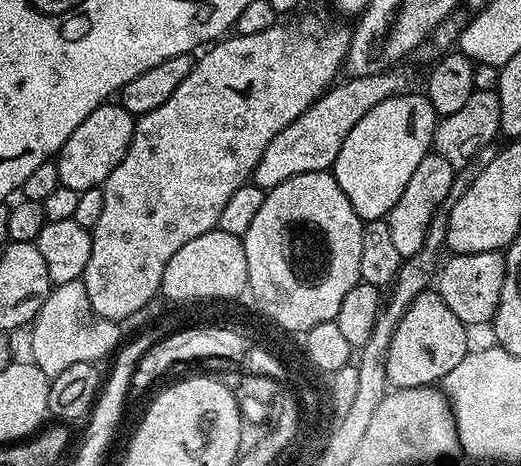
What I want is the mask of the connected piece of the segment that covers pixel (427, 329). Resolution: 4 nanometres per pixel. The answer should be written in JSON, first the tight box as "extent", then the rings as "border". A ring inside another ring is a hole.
{"extent":[386,290,469,389],"border":[[[429,290],[418,294],[418,298],[410,302],[410,310],[402,314],[402,322],[398,322],[398,330],[394,330],[394,338],[390,338],[390,350],[386,354],[389,385],[393,389],[426,388],[443,381],[450,374],[450,370],[454,370],[454,366],[458,366],[458,362],[462,362],[462,358],[468,355],[468,332],[469,329],[460,321],[458,314],[454,314],[454,310],[450,310],[446,302],[442,302],[439,292]]]}

